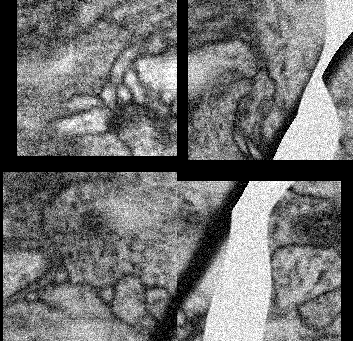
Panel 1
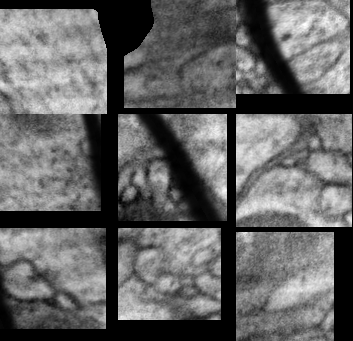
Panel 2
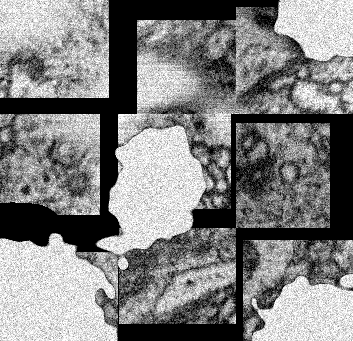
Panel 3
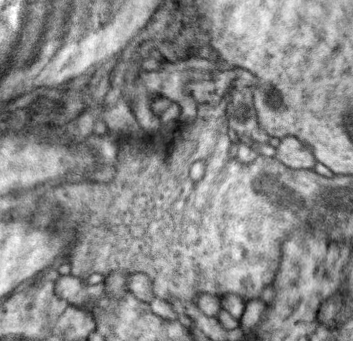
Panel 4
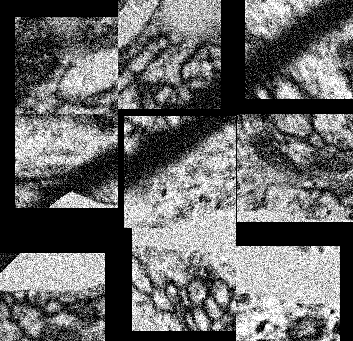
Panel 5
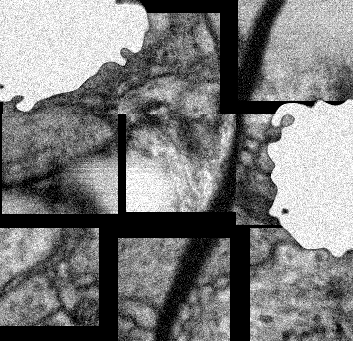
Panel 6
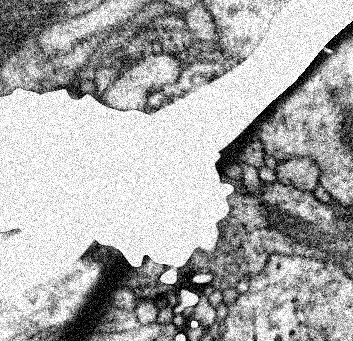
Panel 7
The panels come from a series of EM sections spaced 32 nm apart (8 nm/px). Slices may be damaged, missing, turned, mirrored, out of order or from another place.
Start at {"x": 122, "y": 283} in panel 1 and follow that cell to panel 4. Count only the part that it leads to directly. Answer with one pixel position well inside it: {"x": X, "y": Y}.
{"x": 117, "y": 282}

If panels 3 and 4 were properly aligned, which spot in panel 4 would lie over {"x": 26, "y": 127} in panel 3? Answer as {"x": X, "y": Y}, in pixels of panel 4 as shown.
{"x": 293, "y": 281}

